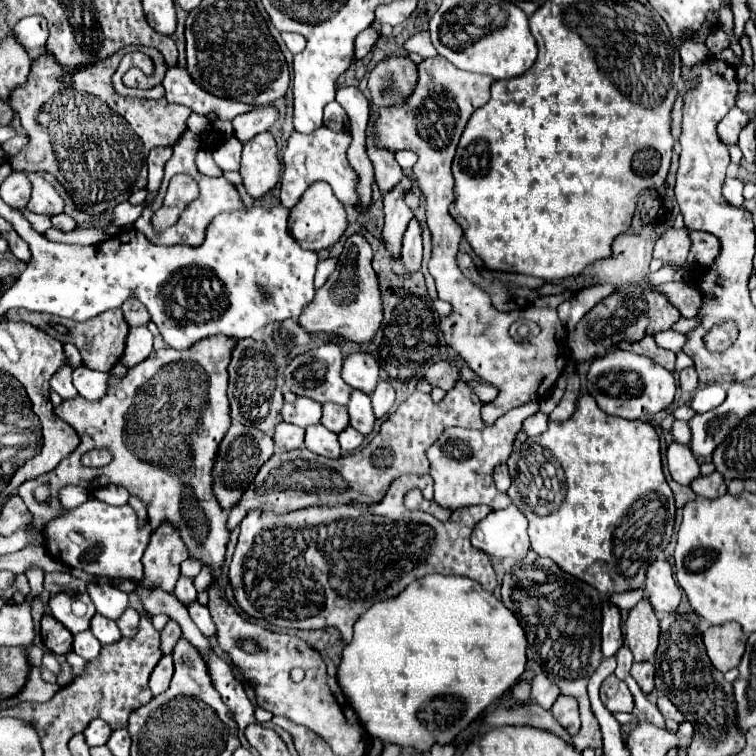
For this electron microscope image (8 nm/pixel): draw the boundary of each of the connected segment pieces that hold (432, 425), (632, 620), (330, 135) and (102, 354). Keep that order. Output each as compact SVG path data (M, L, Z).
M458 381L458 385L448 391L448 395L440 403L432 403L430 393L414 391L380 427L380 433L374 441L358 453L350 453L338 459L320 457L306 447L274 453L254 477L250 489L242 495L242 501L228 515L228 531L234 531L236 525L246 517L248 511L262 507L272 513L290 513L294 509L310 507L310 505L338 505L350 501L380 501L390 483L400 475L428 475L430 463L426 459L428 447L432 447L440 433L448 427L467 427L469 429L484 429L482 421L480 397L468 387L466 381Z
M642 599L634 609L628 611L624 629L634 661L650 661L658 647L660 627L648 599Z
M324 125L310 135L292 133L292 137L288 139L286 153L284 153L284 173L282 173L282 189L280 189L282 205L294 207L300 201L302 193L312 183L326 181L342 203L346 203L350 207L360 207L360 195L356 191L358 175L346 159L346 151L348 151L350 143L352 143L352 135L348 131L332 131Z
M110 309L90 321L70 325L70 331L66 335L58 335L58 337L62 343L74 343L80 349L80 355L82 355L82 361L86 367L90 367L94 371L110 371L112 365L116 365L116 361L120 359L120 355L124 351L128 329L130 327L122 315L122 309Z

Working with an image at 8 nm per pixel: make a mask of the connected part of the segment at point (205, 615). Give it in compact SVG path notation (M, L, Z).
M190 601L188 605L188 611L190 611L190 617L192 621L198 625L198 629L206 635L206 637L212 637L216 633L216 627L214 627L214 621L210 617L210 611L208 611L208 605L202 605L198 601Z

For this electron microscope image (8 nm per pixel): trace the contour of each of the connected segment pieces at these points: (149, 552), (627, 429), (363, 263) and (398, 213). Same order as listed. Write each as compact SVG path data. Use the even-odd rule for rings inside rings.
M168 521L162 523L154 531L150 545L142 557L146 569L142 585L162 585L162 589L172 593L180 577L180 563L188 557L190 553L180 537L178 527Z
M584 395L578 399L578 409L572 415L570 421L550 421L550 429L538 437L532 437L522 445L516 445L510 459L508 459L508 467L510 467L510 477L512 477L512 487L510 487L510 499L514 501L514 505L528 517L528 535L530 535L530 543L532 549L540 555L540 557L550 557L564 573L596 587L600 593L604 595L612 595L612 593L626 593L632 589L640 589L644 587L644 579L646 579L646 571L648 567L654 563L658 551L664 551L670 535L672 535L672 527L674 527L674 497L672 497L672 489L666 483L666 477L662 473L662 463L660 463L660 443L658 443L658 435L654 431L654 427L650 423L644 421L628 421L622 417L612 417L606 415L598 409L596 401L590 395Z
M352 235L344 245L342 255L338 257L334 273L316 291L314 301L300 315L298 321L304 325L304 329L310 329L310 333L314 335L336 333L346 341L354 341L354 343L368 343L374 339L382 323L384 305L382 305L378 275L372 269L370 261L372 261L372 249L368 241L362 235Z
M404 175L394 189L390 189L384 195L384 213L386 213L386 223L384 223L384 243L388 251L398 257L402 249L402 233L406 231L406 225L410 217L414 217L412 209L406 205L404 197L412 191L412 179Z

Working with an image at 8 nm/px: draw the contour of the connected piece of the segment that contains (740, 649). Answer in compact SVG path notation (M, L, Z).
M734 623L716 625L704 631L704 645L712 665L726 673L728 669L738 667L746 647L746 635Z

